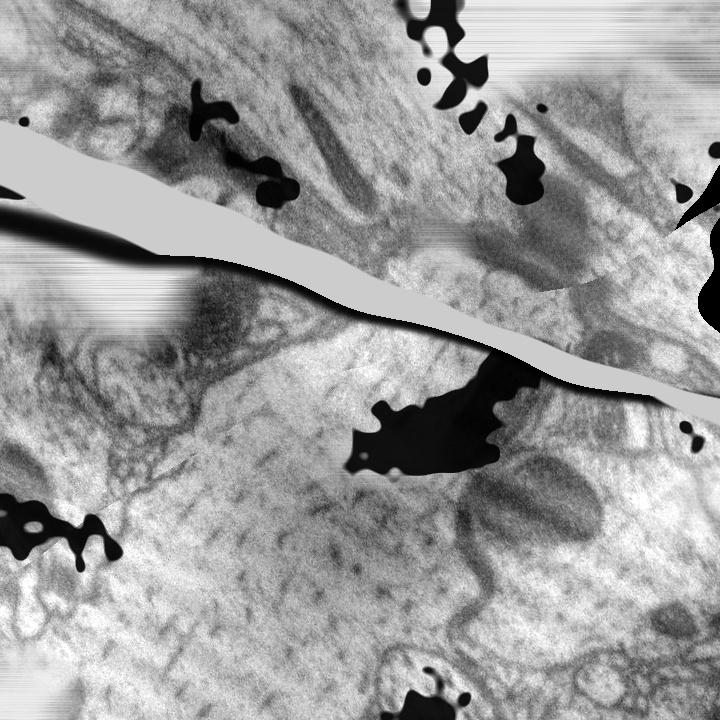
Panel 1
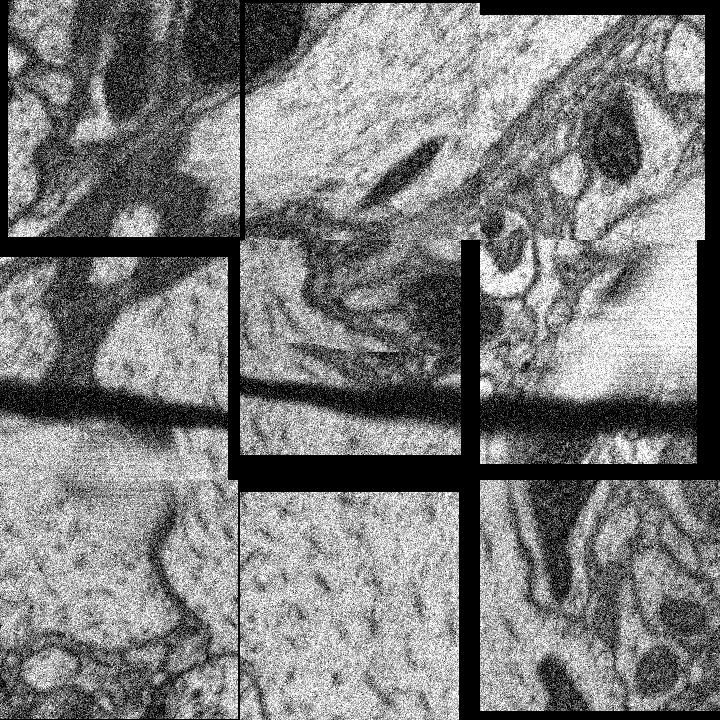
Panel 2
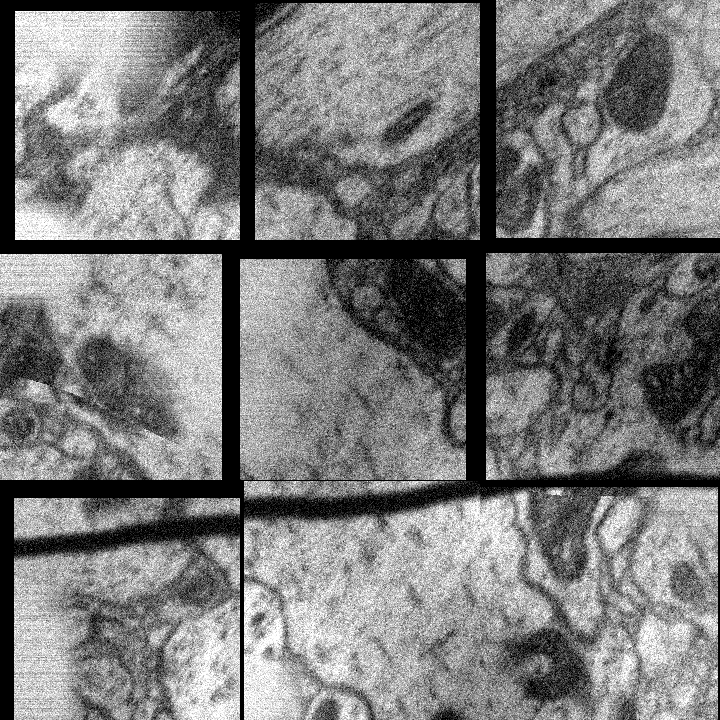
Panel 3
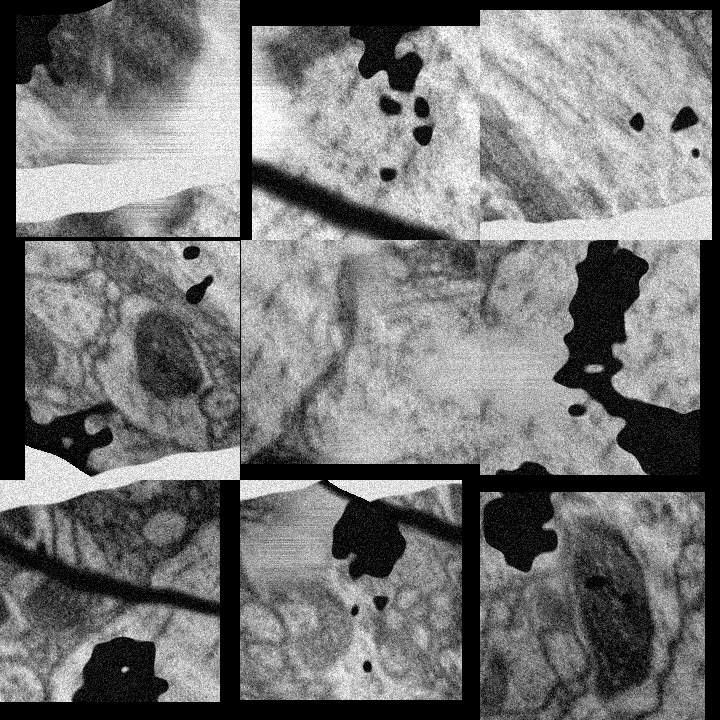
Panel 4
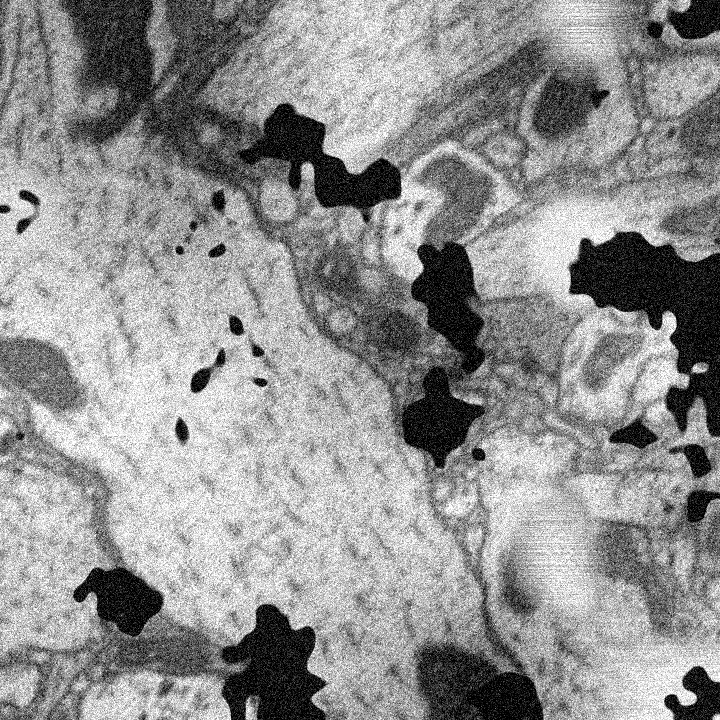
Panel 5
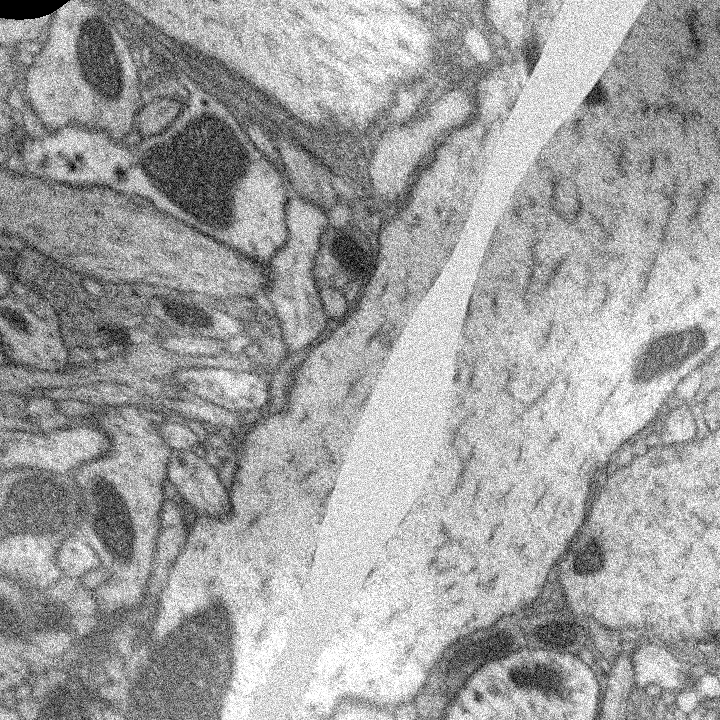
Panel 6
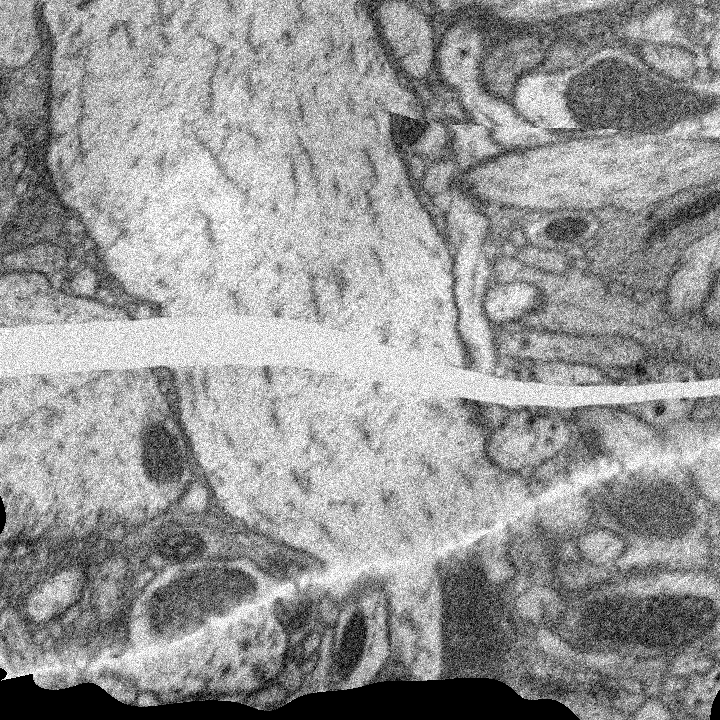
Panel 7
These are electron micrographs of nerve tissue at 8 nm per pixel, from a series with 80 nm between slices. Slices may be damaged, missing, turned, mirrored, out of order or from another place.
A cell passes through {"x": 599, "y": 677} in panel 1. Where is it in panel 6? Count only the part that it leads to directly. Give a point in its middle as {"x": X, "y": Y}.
{"x": 652, "y": 663}

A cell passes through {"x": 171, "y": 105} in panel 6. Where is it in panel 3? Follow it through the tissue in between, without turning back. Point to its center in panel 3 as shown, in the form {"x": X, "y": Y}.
{"x": 579, "y": 125}

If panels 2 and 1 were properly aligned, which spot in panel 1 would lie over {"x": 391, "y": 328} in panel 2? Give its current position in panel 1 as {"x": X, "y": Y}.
{"x": 268, "y": 332}

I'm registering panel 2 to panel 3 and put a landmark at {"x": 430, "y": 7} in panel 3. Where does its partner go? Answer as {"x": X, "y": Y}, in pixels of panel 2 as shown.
{"x": 431, "y": 53}

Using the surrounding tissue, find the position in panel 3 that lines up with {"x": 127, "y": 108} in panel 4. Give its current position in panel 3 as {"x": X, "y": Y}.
{"x": 196, "y": 37}

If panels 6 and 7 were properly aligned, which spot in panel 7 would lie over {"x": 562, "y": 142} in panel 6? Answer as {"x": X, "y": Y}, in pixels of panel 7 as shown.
{"x": 305, "y": 16}

